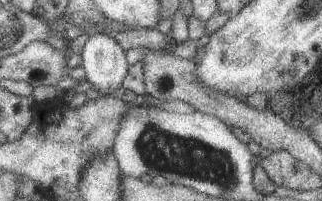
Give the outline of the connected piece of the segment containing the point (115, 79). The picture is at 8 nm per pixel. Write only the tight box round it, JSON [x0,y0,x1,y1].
[81,34,127,96]

